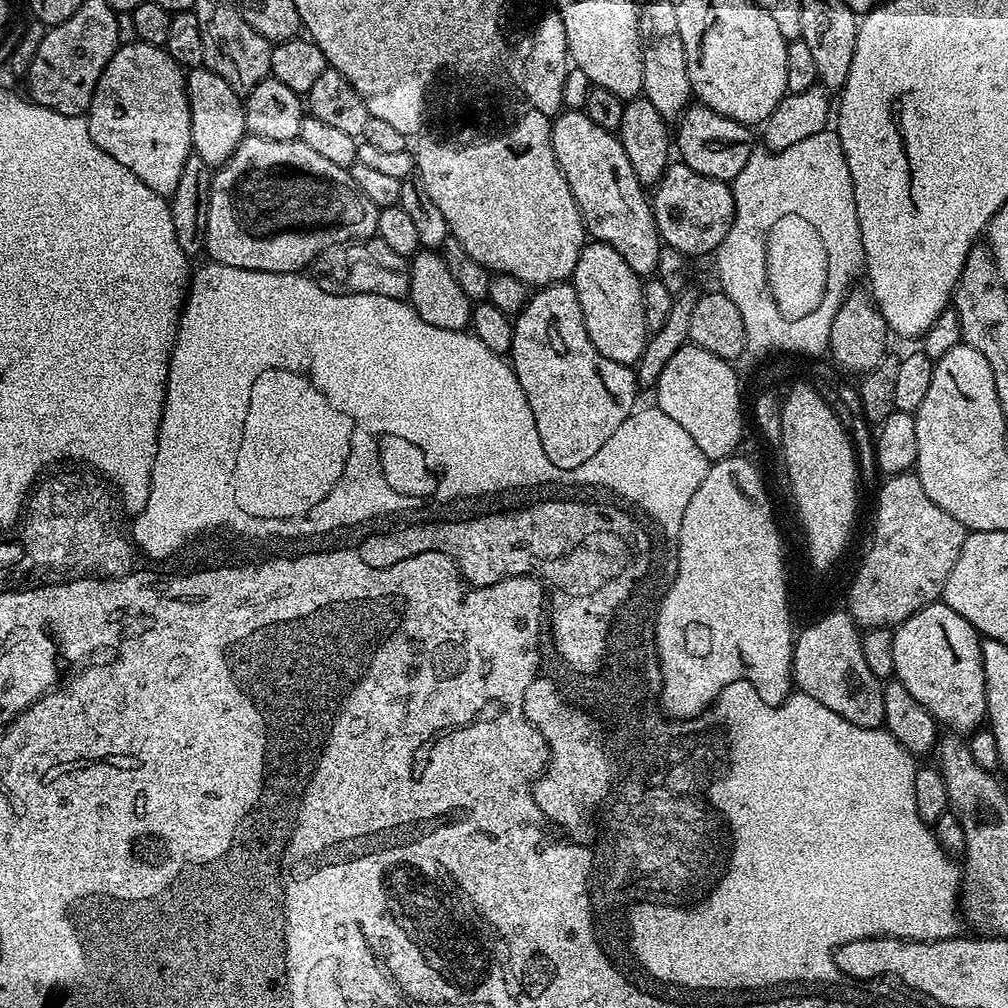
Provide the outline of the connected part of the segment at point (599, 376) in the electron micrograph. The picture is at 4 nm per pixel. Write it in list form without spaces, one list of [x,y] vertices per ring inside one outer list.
[[[571,283],[549,284],[533,291],[526,307],[515,317],[512,329],[514,338],[510,363],[522,386],[522,394],[526,394],[526,402],[530,402],[542,450],[546,450],[554,466],[578,468],[595,452],[602,450],[606,438],[610,438],[610,434],[614,434],[614,430],[618,430],[618,426],[622,426],[637,407],[636,373],[629,365],[603,356],[594,342],[590,342],[590,334],[586,334],[586,322],[582,318],[582,306]]]

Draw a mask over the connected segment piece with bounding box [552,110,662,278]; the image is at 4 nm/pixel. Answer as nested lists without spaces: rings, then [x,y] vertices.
[[[564,110],[552,120],[552,145],[554,158],[570,186],[584,219],[587,235],[592,240],[601,240],[603,244],[614,246],[622,258],[626,258],[626,266],[634,270],[637,276],[648,278],[657,271],[659,252],[662,245],[660,231],[652,213],[652,201],[645,185],[641,184],[638,174],[634,174],[634,166],[630,166],[630,158],[626,158],[626,150],[622,146],[619,135],[602,130],[602,126],[590,122],[583,110]]]

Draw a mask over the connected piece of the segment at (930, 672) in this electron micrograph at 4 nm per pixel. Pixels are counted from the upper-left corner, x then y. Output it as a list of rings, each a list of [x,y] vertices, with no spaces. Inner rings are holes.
[[[943,602],[931,604],[899,625],[893,631],[892,641],[895,679],[918,698],[937,722],[949,724],[949,729],[960,734],[971,733],[985,723],[988,711],[984,659],[980,653],[982,637],[962,614]]]

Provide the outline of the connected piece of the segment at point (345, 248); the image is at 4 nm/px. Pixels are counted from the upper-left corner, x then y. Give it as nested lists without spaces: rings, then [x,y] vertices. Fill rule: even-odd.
[[[378,238],[357,240],[351,244],[335,244],[318,254],[310,265],[310,275],[322,290],[340,296],[344,292],[382,294],[382,298],[404,300],[410,290],[409,261],[394,254],[386,242]]]

